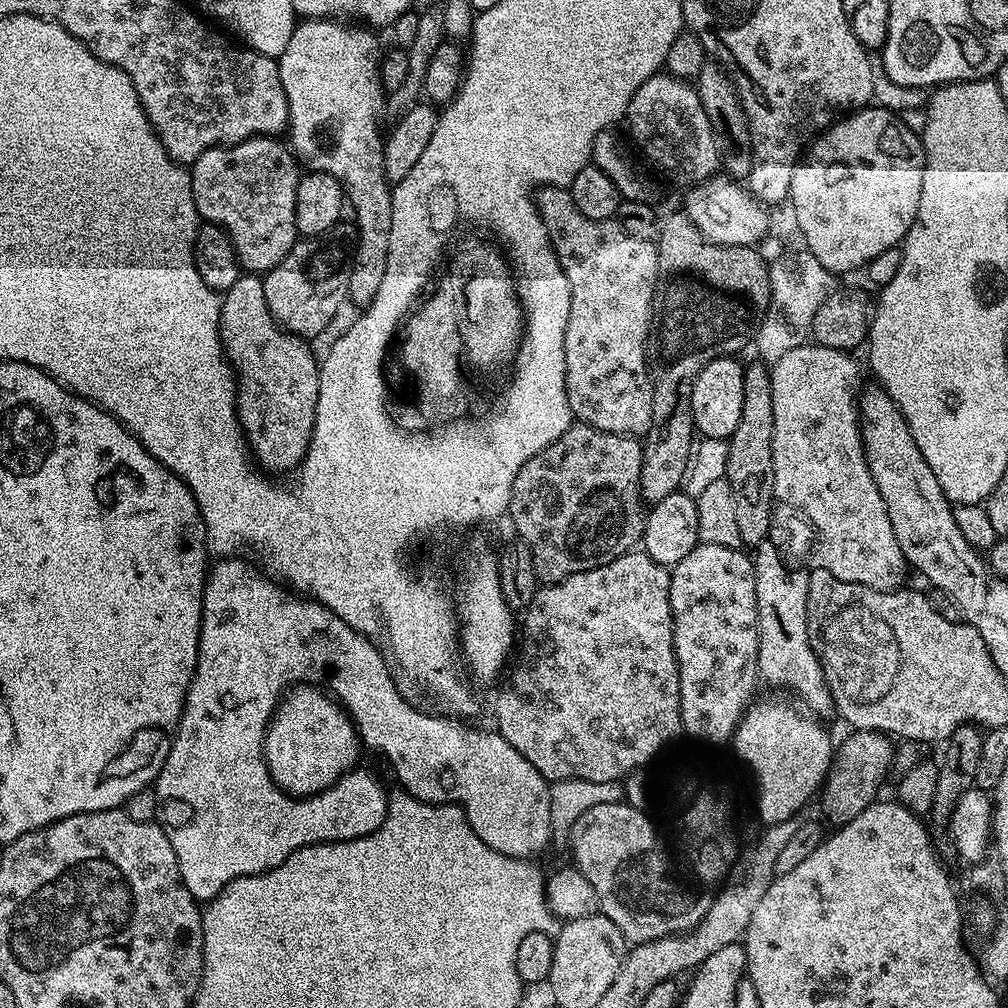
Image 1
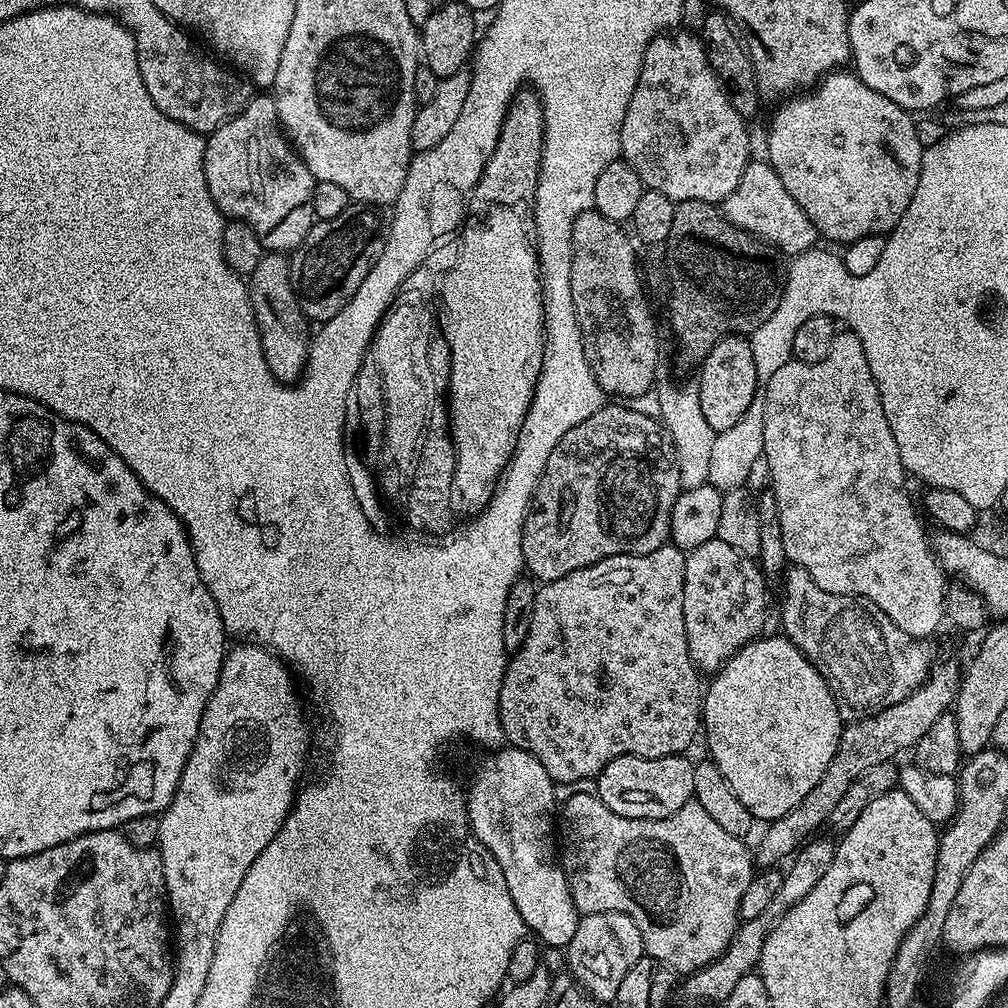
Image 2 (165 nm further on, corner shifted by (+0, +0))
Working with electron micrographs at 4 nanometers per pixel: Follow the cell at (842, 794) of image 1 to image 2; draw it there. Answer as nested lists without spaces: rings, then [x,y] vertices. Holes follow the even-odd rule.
[[[820,834],[809,839],[791,857],[790,863],[787,865],[789,868],[785,867],[783,869],[782,886],[778,890],[778,894],[774,894],[774,902],[770,902],[770,906],[766,906],[766,911],[758,914],[758,918],[741,923],[736,930],[736,937],[730,942],[727,952],[723,952],[715,962],[707,964],[705,968],[701,968],[698,972],[691,973],[685,979],[688,981],[684,984],[684,992],[690,999],[723,1002],[730,994],[730,990],[734,990],[734,986],[738,986],[738,978],[749,975],[759,965],[762,946],[768,936],[768,931],[772,929],[773,924],[781,916],[788,913],[798,902],[802,902],[802,898],[806,898],[806,894],[810,894],[810,890],[814,890],[814,886],[818,886],[822,874],[826,874],[826,870],[830,870],[830,862],[834,862],[836,845],[837,841],[835,839],[827,840],[824,834]]]

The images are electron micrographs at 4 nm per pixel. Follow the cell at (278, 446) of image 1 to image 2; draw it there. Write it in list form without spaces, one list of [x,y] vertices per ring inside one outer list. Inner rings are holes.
[[[265,251],[262,262],[247,277],[248,297],[262,342],[262,354],[270,374],[279,384],[295,385],[308,364],[310,321],[300,308],[290,282],[290,260],[287,255]]]

